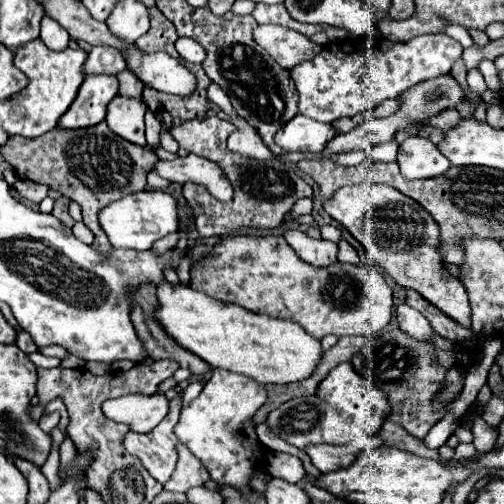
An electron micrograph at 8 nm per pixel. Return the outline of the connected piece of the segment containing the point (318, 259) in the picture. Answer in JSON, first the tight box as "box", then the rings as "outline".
{"box":[284,229,338,265],"outline":[[[286,229],[284,239],[288,241],[288,245],[292,245],[292,249],[296,249],[298,257],[312,265],[330,265],[332,261],[336,261],[338,245],[332,241],[314,239],[300,229]]]}

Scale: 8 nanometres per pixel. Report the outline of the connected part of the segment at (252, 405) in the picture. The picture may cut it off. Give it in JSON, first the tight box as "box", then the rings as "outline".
{"box":[174,369,266,491],"outline":[[[214,369],[202,393],[188,407],[182,409],[174,433],[200,461],[204,461],[204,467],[210,471],[210,477],[214,481],[238,487],[240,491],[250,491],[248,479],[254,467],[252,457],[258,459],[266,451],[266,447],[262,447],[252,435],[252,415],[264,401],[264,385],[232,371]]]}

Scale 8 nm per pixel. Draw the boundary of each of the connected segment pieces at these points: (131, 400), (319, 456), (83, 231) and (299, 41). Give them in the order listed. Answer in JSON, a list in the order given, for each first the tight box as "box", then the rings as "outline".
[{"box":[102,395,170,433],"outline":[[[124,395],[116,399],[108,399],[102,405],[104,415],[118,423],[128,423],[136,433],[148,433],[168,415],[170,399],[166,395]]]},{"box":[306,437,384,473],"outline":[[[370,437],[370,439],[356,439],[346,445],[310,445],[306,453],[312,459],[312,465],[320,473],[332,473],[350,467],[360,455],[360,451],[366,451],[370,447],[380,447],[380,445],[384,445],[380,437]]]},{"box":[72,221,94,243],"outline":[[[78,221],[78,223],[74,223],[74,227],[72,227],[72,233],[82,241],[82,243],[92,243],[94,241],[94,235],[92,235],[92,231],[82,223],[82,221]]]},{"box":[254,25,316,69],"outline":[[[258,25],[254,29],[254,41],[264,47],[284,69],[292,69],[294,65],[316,55],[316,43],[282,25]]]}]

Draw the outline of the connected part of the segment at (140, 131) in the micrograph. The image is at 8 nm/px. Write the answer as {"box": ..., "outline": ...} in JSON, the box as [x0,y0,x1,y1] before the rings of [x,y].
{"box":[106,95,146,145],"outline":[[[118,95],[108,105],[106,123],[116,135],[120,135],[136,145],[146,145],[144,113],[146,113],[144,101],[136,101],[136,99]]]}

